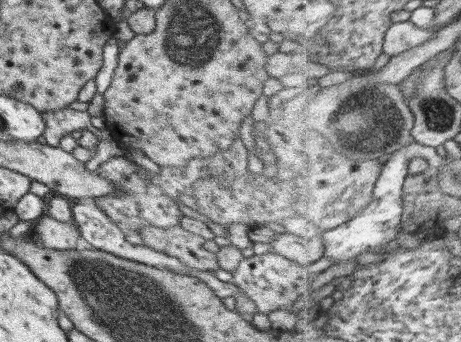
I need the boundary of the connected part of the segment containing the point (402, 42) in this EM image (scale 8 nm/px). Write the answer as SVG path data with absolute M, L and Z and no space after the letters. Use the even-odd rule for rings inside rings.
M410 19L395 22L389 31L386 31L385 53L390 57L413 49L426 41L429 41L435 33L435 29L423 29L417 27Z

